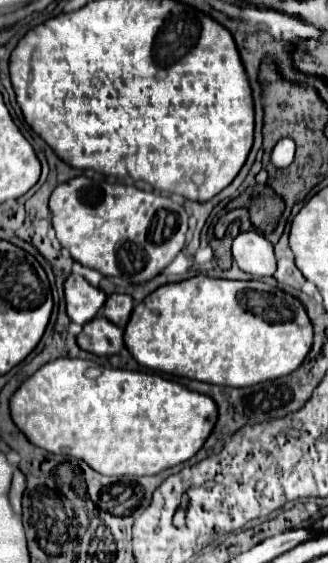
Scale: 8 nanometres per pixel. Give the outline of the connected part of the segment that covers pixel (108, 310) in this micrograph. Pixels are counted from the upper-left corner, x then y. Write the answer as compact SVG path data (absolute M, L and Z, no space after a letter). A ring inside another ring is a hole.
M110 295L106 299L102 315L124 329L128 325L128 321L130 321L132 309L134 309L134 299L130 295Z

